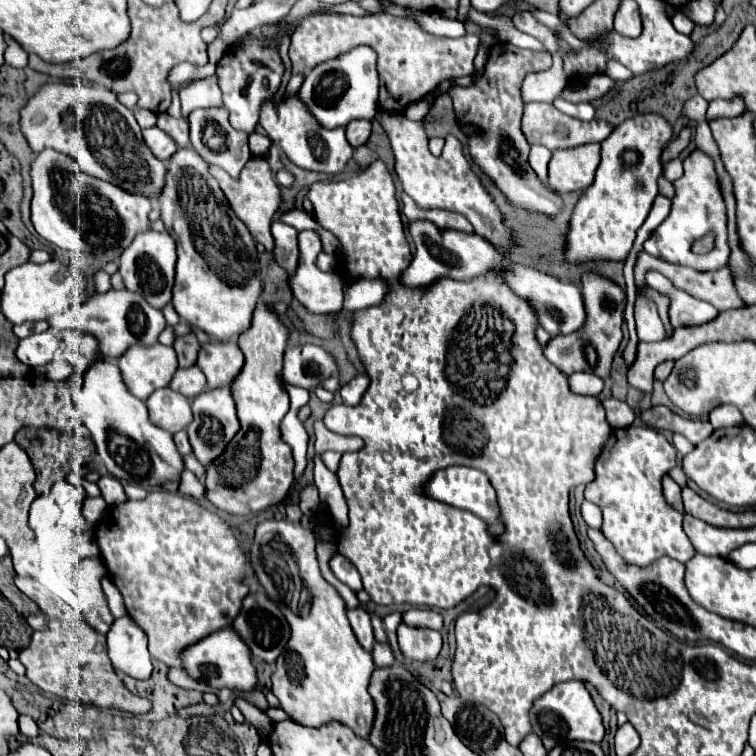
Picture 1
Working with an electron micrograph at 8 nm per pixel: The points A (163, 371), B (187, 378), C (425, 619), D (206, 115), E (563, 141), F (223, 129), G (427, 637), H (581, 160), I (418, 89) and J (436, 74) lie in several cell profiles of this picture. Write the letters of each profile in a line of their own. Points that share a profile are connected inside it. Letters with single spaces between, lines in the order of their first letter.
A
B
C
D F
E
G
H
I J

